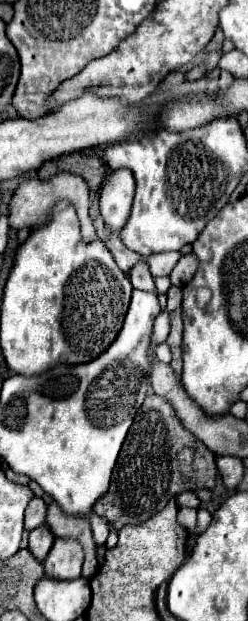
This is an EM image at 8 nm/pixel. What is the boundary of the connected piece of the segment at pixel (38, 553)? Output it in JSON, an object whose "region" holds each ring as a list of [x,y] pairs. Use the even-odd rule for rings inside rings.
{"region":[[[40,525],[38,529],[34,529],[34,531],[30,533],[30,537],[28,537],[28,551],[30,551],[38,561],[42,561],[42,559],[48,555],[48,551],[52,549],[52,545],[54,545],[52,533],[50,533],[44,525]]]}

